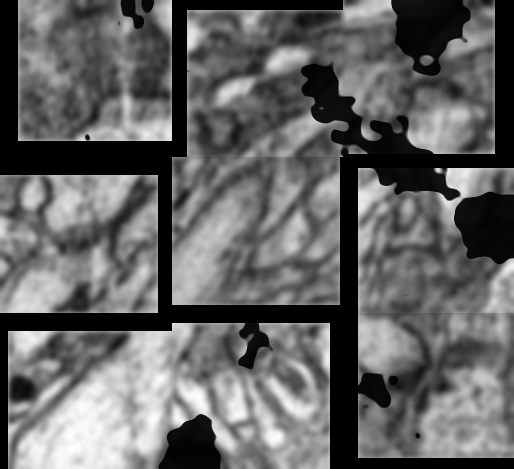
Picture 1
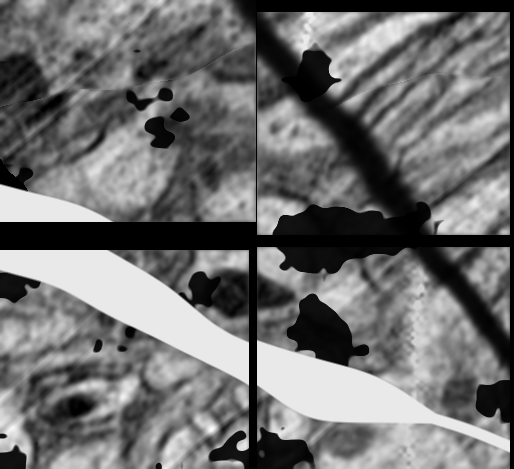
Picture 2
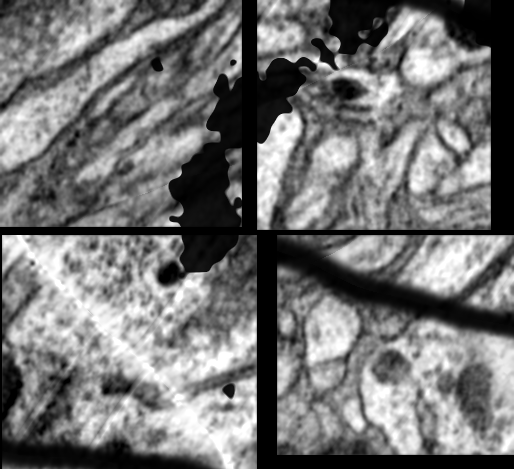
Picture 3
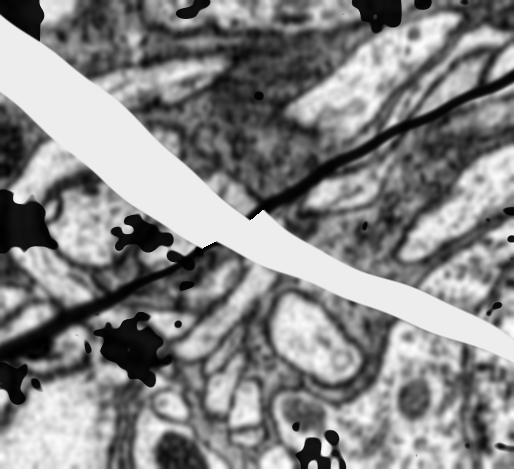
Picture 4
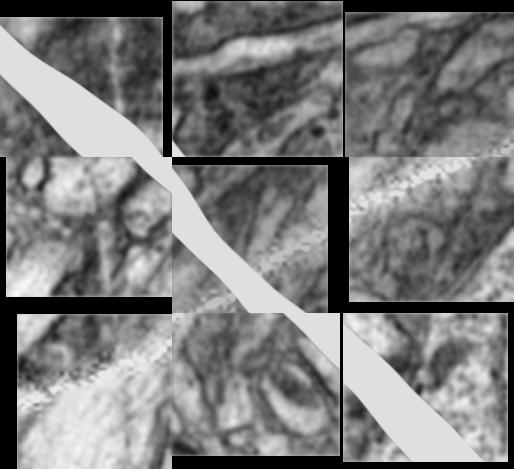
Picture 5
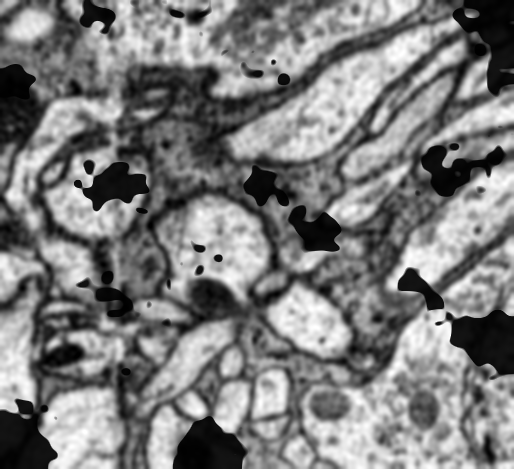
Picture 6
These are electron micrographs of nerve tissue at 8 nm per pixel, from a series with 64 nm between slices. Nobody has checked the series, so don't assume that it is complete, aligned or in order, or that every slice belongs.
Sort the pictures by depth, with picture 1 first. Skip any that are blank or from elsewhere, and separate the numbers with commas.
1, 5, 4, 6, 2, 3

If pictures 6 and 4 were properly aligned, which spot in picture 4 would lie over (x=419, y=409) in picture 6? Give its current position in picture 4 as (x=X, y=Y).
(x=411, y=407)

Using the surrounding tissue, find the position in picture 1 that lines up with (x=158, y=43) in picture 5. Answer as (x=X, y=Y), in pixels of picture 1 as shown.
(x=163, y=41)

